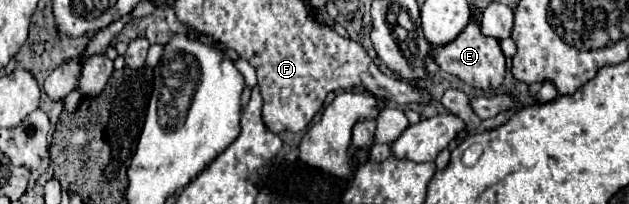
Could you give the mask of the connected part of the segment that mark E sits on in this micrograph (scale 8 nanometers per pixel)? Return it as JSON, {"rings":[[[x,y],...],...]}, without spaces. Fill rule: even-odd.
{"rings":[[[470,22],[466,26],[466,30],[462,30],[462,34],[458,34],[458,38],[454,38],[454,42],[448,42],[446,46],[434,46],[434,44],[430,44],[430,58],[444,72],[454,74],[460,80],[464,80],[466,84],[470,84],[472,88],[480,88],[484,92],[496,90],[504,82],[506,64],[504,64],[504,54],[500,50],[500,44],[494,38],[482,36],[478,22]]]}

